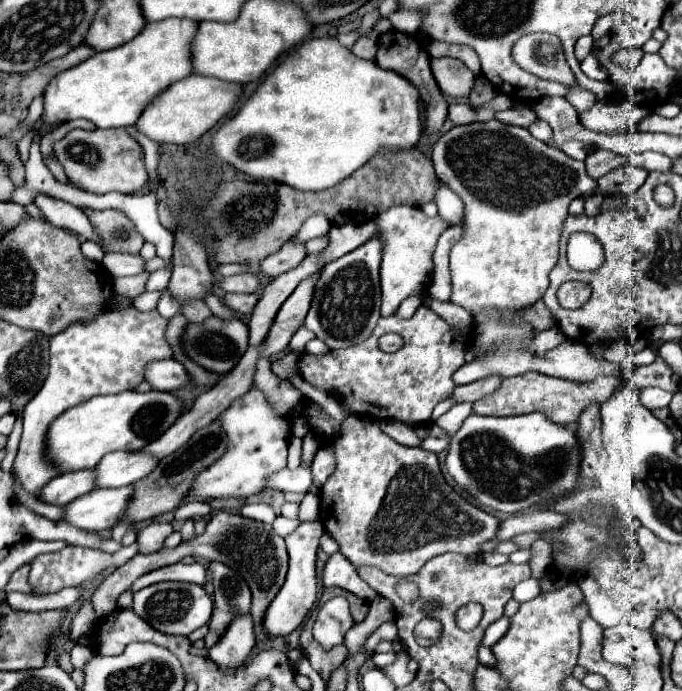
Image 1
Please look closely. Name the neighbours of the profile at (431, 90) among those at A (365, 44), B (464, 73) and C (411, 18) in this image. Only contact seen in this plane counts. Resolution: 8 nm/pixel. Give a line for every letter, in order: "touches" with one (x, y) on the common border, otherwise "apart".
A: touches (377, 48)
B: touches (436, 80)
C: touches (404, 32)

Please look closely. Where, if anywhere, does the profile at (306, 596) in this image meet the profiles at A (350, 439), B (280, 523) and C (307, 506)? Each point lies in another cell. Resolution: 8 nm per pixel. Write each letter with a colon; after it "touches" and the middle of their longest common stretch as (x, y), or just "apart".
A: touches (321, 525)
B: touches (292, 530)
C: touches (308, 521)

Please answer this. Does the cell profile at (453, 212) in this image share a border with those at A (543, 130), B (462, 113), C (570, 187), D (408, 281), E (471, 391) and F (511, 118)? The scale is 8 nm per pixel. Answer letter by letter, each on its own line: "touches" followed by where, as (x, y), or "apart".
A: apart
B: apart
C: touches (458, 197)
D: touches (442, 221)
E: apart
F: apart

